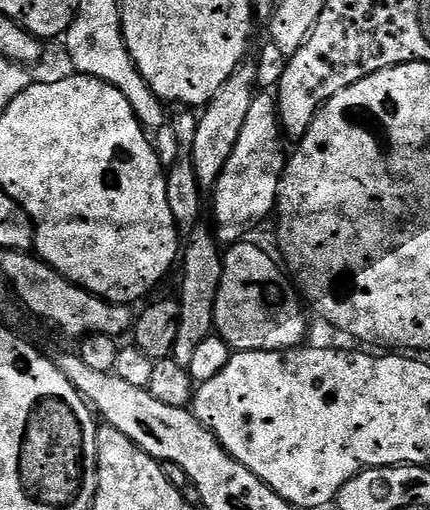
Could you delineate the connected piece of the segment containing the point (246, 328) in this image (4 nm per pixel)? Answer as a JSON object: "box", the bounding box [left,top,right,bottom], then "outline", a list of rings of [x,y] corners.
{"box":[215,244,306,352],"outline":[[[233,244],[224,251],[223,280],[215,304],[216,333],[226,338],[237,352],[300,347],[305,338],[306,307],[302,295],[276,257],[273,259],[257,246],[245,245]]]}

